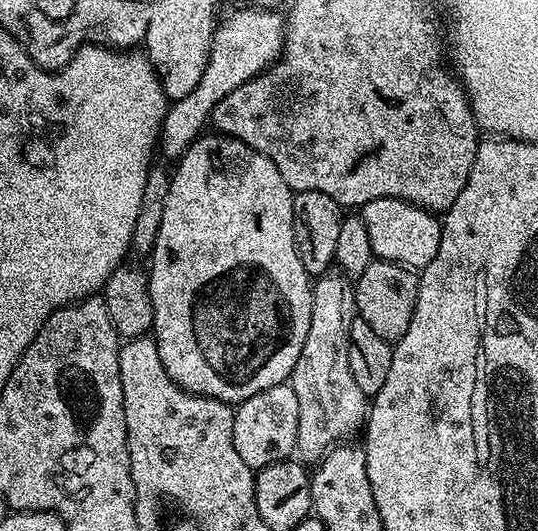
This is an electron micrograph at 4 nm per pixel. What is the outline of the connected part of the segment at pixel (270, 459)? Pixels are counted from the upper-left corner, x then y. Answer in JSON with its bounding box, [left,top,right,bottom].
[233,381,299,472]

